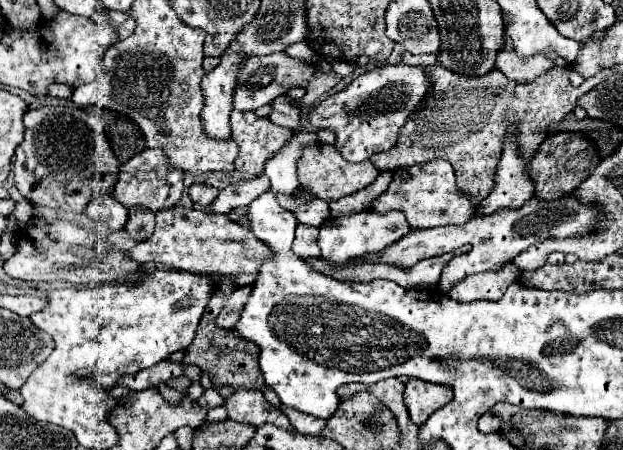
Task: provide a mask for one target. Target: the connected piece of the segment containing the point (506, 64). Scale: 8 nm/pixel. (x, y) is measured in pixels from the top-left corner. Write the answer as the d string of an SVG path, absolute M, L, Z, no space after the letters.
M505 40L505 50L501 50L499 58L497 58L497 70L501 70L507 78L511 78L515 82L531 82L539 74L545 74L549 68L553 68L551 60L547 60L545 56L539 56L539 54L535 58L529 58L527 62L517 58L511 52L511 46L507 46L507 40Z

